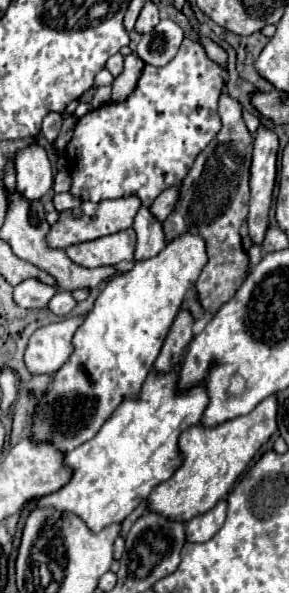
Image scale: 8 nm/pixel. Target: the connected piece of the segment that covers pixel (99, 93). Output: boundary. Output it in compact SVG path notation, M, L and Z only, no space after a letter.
M100 86L100 88L96 90L92 102L90 102L92 108L100 108L100 106L108 104L108 102L110 102L110 92L112 92L112 86Z

